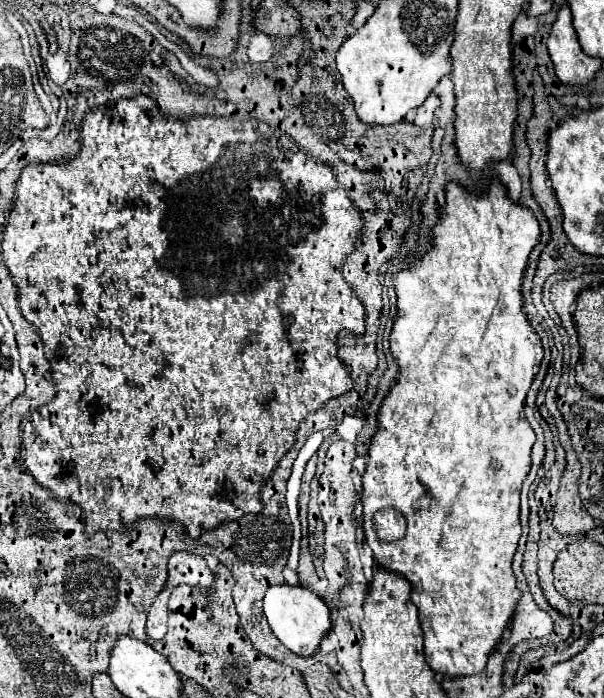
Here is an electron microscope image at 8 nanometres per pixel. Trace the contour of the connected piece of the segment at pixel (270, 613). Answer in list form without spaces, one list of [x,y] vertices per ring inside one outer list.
[[[279,585],[271,587],[263,599],[263,611],[269,621],[269,627],[273,629],[275,637],[293,653],[297,655],[313,655],[317,653],[321,641],[331,631],[329,621],[329,607],[317,597],[311,589],[305,587],[291,587],[291,585]]]

